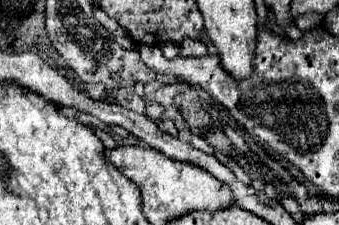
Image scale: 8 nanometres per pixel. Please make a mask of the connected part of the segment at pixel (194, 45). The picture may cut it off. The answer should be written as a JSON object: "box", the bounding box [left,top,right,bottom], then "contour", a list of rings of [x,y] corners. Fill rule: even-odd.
{"box":[179,38,207,56],"contour":[[[185,38],[179,44],[179,50],[181,50],[181,56],[205,56],[207,54],[205,44],[201,40],[193,40],[193,38]]]}

